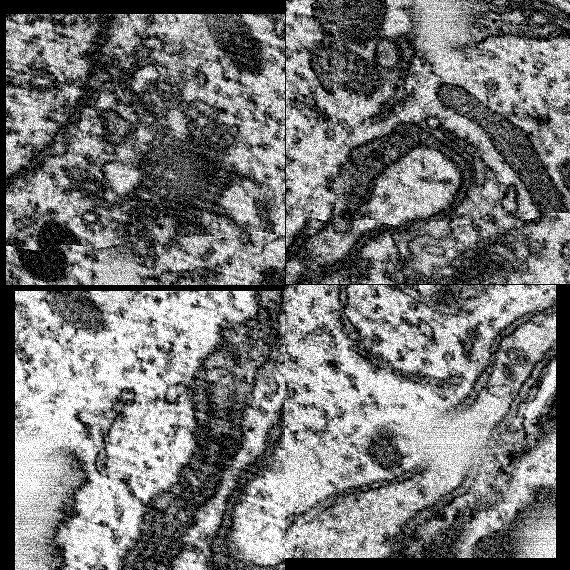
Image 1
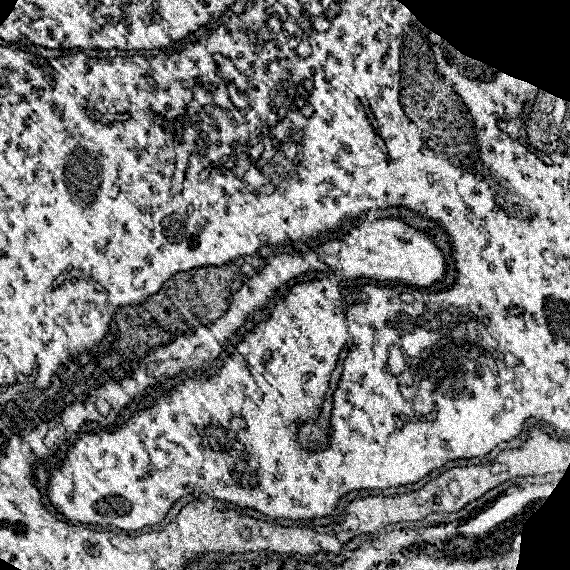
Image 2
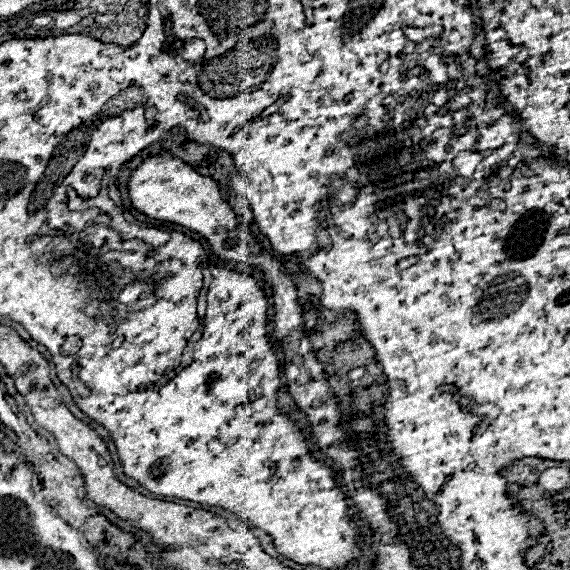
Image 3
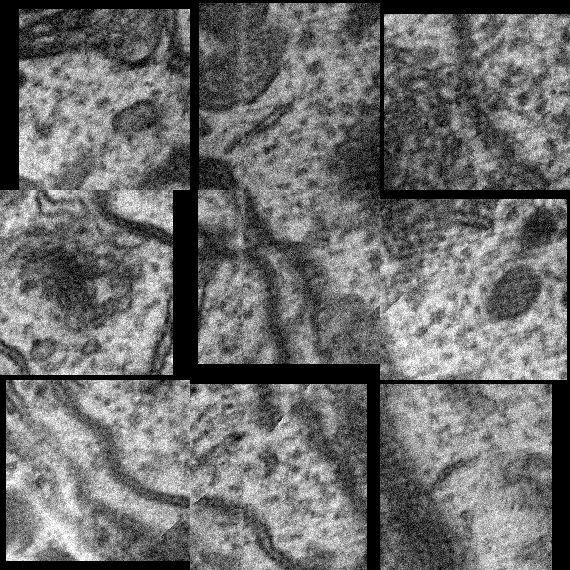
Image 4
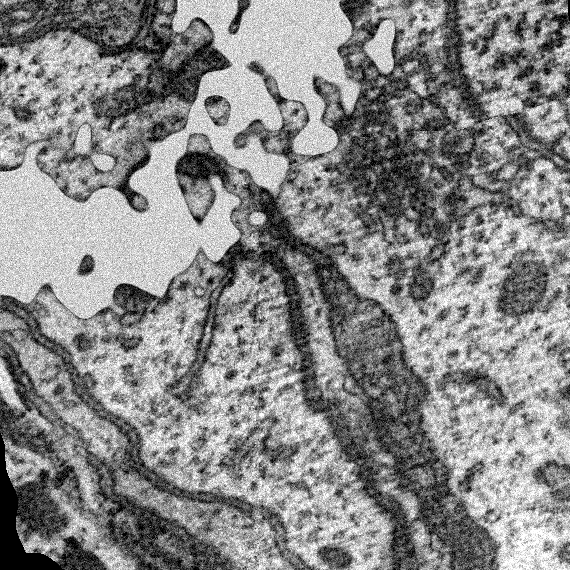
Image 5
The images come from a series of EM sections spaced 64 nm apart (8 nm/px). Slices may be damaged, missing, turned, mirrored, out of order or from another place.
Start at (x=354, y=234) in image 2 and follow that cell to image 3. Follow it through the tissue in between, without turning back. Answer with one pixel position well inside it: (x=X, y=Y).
(x=169, y=190)

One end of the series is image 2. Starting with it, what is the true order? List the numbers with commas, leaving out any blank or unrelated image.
2, 5, 4, 3, 1

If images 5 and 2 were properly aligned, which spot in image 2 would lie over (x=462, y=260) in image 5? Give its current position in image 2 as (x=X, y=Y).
(x=151, y=186)

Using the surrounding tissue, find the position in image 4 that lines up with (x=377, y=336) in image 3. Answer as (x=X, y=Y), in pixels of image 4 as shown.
(x=384, y=335)

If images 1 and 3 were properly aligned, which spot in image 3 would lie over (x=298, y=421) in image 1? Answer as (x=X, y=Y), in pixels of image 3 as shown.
(x=245, y=433)

